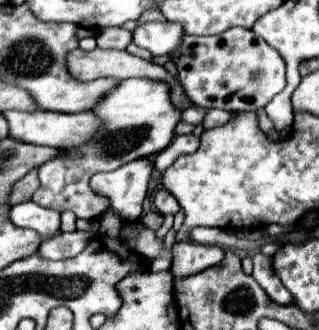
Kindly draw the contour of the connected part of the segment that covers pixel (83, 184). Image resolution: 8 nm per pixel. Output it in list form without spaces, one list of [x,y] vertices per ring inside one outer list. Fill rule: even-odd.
[[[147,78],[123,80],[115,90],[101,98],[93,112],[103,120],[103,130],[99,130],[97,138],[81,148],[67,150],[65,156],[49,160],[39,168],[39,188],[31,198],[39,206],[57,212],[71,210],[77,218],[85,220],[99,218],[109,208],[109,200],[89,188],[89,178],[97,172],[117,170],[131,160],[157,154],[167,148],[181,116],[177,106],[171,102],[169,84]]]

